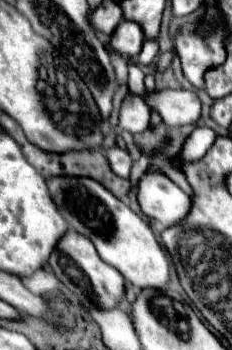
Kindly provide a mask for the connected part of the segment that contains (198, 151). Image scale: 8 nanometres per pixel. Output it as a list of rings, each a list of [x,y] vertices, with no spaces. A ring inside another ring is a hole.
[[[197,127],[191,135],[189,135],[189,139],[185,141],[185,145],[183,145],[183,149],[181,149],[181,159],[189,159],[189,161],[197,161],[197,159],[201,159],[207,151],[209,151],[209,147],[213,145],[213,141],[215,141],[215,131],[213,129],[209,129],[209,127]]]

